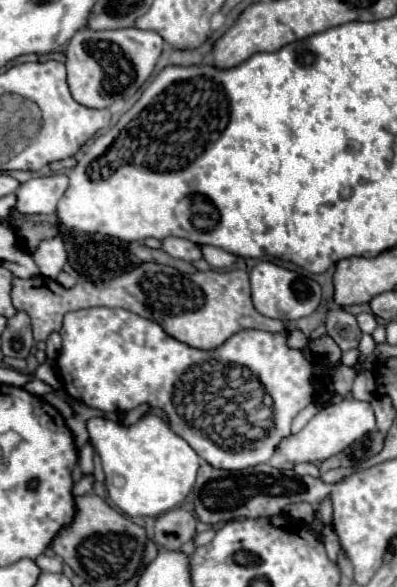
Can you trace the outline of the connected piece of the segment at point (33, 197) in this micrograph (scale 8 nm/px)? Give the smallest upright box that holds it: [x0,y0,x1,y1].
[17,174,69,214]

